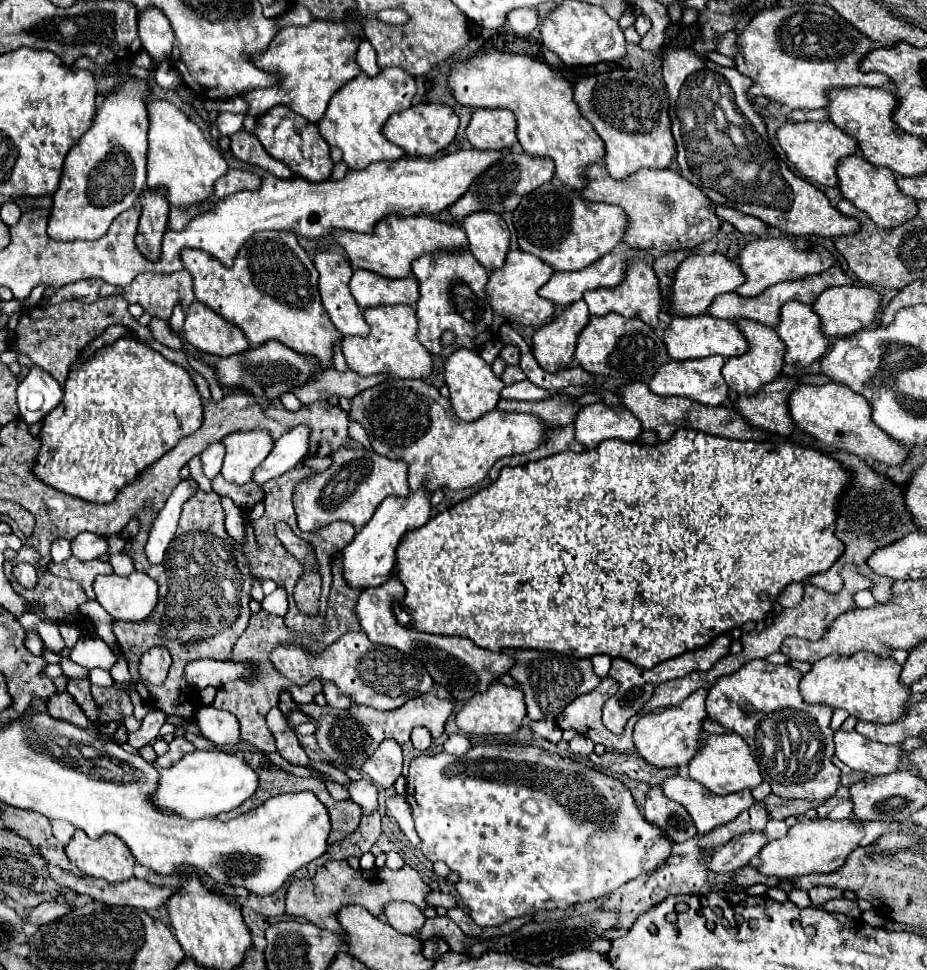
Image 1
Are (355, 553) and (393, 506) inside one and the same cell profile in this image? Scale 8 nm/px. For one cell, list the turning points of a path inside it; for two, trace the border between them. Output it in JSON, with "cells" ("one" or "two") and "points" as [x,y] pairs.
{"cells":"one","points":[[371,530]]}

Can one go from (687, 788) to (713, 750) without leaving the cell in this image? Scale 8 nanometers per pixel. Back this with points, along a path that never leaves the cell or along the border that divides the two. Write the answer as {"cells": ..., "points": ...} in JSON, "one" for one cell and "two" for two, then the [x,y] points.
{"cells":"two","points":[[689,777],[717,795],[728,795],[737,791],[744,791],[745,789],[752,790]]}

